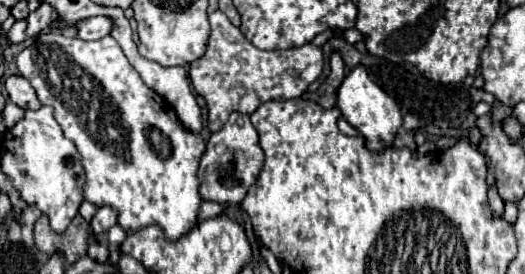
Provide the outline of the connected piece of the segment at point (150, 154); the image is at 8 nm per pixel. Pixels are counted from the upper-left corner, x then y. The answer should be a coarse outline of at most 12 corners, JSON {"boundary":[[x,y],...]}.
{"boundary":[[39,34],[17,68],[129,234],[197,224],[205,140],[119,44]]}

